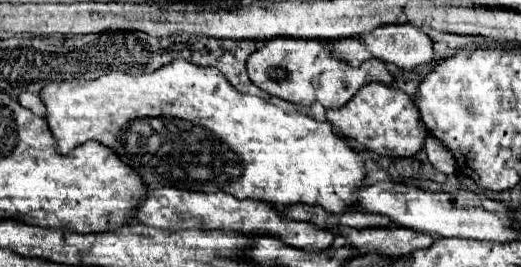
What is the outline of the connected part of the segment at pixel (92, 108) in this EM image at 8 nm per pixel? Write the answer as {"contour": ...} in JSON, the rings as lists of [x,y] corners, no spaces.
{"contour":[[[183,58],[179,60],[173,60],[165,66],[161,66],[159,70],[151,72],[151,74],[127,74],[127,72],[119,72],[119,70],[113,70],[105,76],[99,76],[95,80],[63,80],[63,82],[47,82],[43,88],[41,88],[41,100],[47,108],[47,124],[49,124],[49,130],[57,142],[57,152],[59,154],[69,154],[75,146],[87,142],[87,140],[95,140],[103,146],[107,146],[109,150],[113,152],[119,152],[119,158],[129,166],[133,168],[135,172],[141,174],[143,182],[147,188],[163,188],[163,186],[175,186],[175,188],[185,188],[185,190],[201,190],[201,192],[227,192],[239,200],[245,200],[245,198],[251,198],[251,200],[263,200],[263,202],[271,202],[275,206],[291,206],[291,204],[309,204],[309,206],[321,206],[325,208],[327,212],[335,212],[335,214],[341,214],[345,212],[351,202],[355,200],[353,198],[353,190],[363,186],[363,176],[365,176],[365,168],[363,168],[363,160],[357,152],[353,152],[341,138],[339,134],[335,134],[333,126],[329,122],[315,122],[313,118],[309,118],[307,114],[303,112],[297,112],[297,110],[281,110],[279,106],[273,106],[271,102],[263,100],[263,98],[257,98],[257,96],[249,96],[249,94],[241,94],[237,92],[225,78],[223,74],[217,70],[217,68],[211,68],[211,66],[197,66],[197,64],[191,64]]]}

